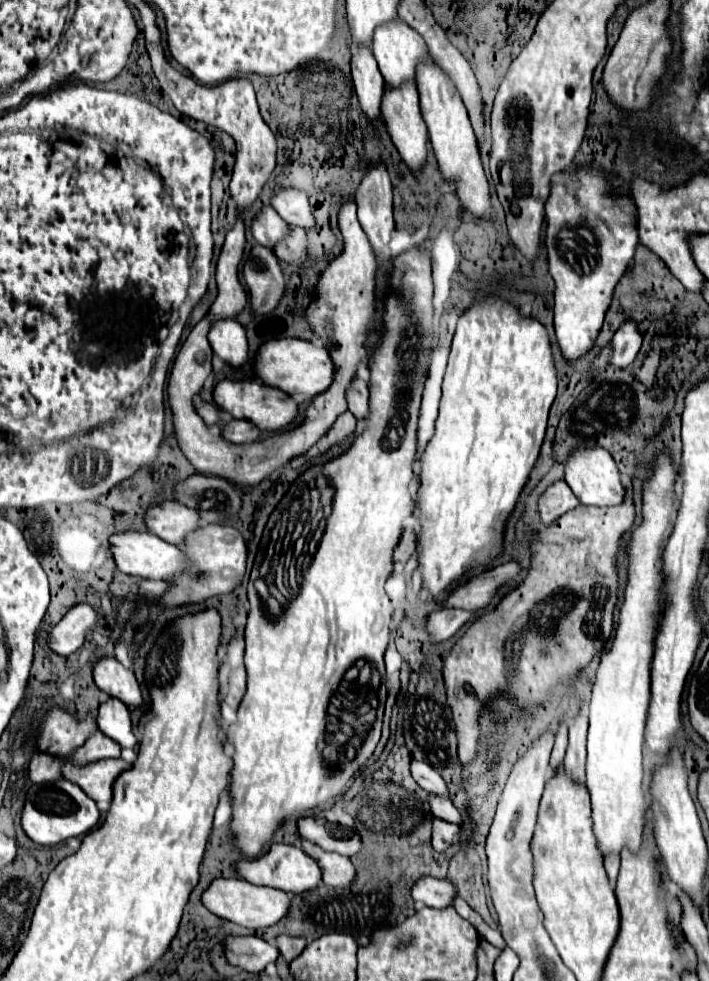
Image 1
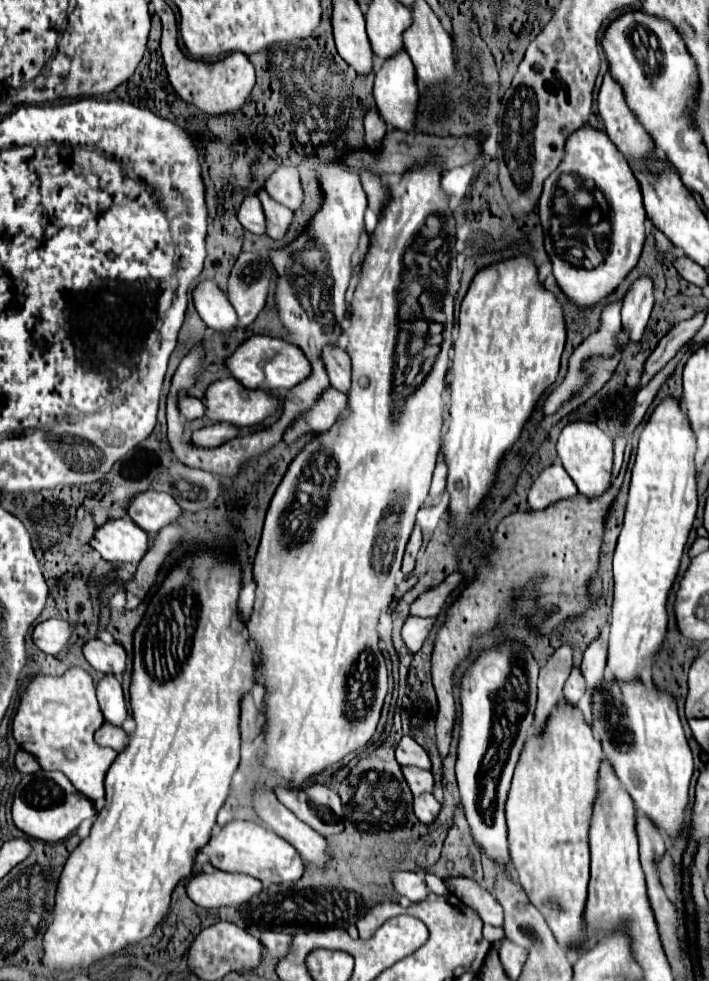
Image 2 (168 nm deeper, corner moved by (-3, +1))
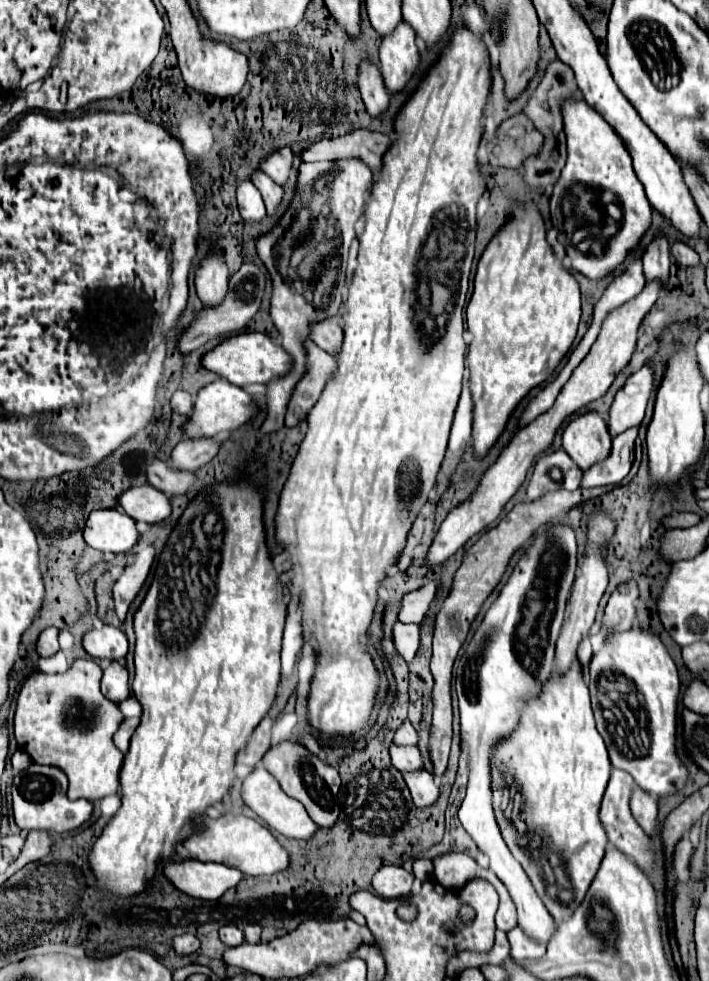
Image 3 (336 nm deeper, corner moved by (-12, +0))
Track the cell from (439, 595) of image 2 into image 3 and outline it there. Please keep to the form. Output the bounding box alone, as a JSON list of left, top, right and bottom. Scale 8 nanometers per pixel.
[399,581,439,623]

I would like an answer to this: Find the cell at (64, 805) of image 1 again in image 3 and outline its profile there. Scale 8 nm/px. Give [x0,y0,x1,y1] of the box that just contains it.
[13,763,93,833]

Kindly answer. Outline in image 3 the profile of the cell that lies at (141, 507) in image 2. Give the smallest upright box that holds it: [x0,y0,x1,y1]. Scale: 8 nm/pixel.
[119,485,171,523]

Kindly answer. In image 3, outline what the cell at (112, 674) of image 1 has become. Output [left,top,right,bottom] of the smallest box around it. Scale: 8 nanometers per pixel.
[83,625,127,661]

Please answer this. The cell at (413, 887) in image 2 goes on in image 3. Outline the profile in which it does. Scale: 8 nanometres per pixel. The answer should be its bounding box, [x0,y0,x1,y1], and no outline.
[373,865,413,899]

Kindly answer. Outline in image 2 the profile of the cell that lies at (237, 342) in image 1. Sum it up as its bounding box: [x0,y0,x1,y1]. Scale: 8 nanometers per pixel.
[192,280,236,332]

